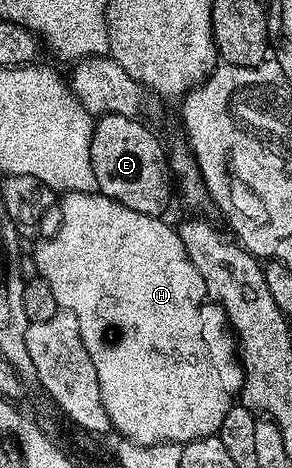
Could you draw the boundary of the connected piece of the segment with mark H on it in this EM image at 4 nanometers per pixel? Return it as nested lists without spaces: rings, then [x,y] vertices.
[[[67,192],[61,197],[60,207],[62,210],[60,230],[49,240],[41,241],[32,253],[39,277],[48,282],[59,309],[76,314],[80,322],[80,338],[84,338],[84,350],[88,350],[92,366],[96,366],[96,382],[100,382],[100,398],[104,410],[108,410],[111,429],[115,433],[118,431],[119,437],[128,439],[134,444],[184,445],[218,433],[224,422],[224,414],[228,414],[232,406],[232,399],[230,400],[230,392],[226,389],[226,380],[222,377],[221,370],[214,365],[214,360],[206,349],[206,336],[202,333],[201,308],[202,300],[207,299],[206,287],[200,274],[190,265],[188,254],[184,254],[184,242],[180,242],[177,227],[173,223],[165,224],[167,222],[165,219],[128,210],[128,206],[94,192]]]

